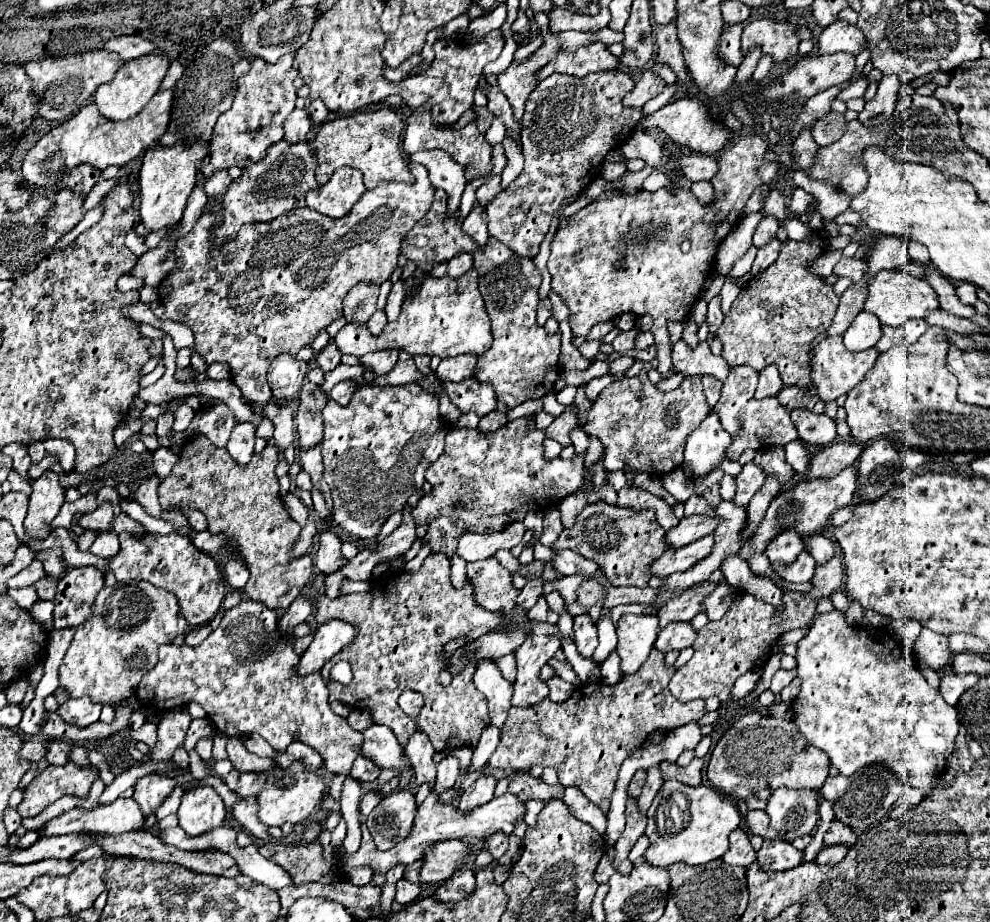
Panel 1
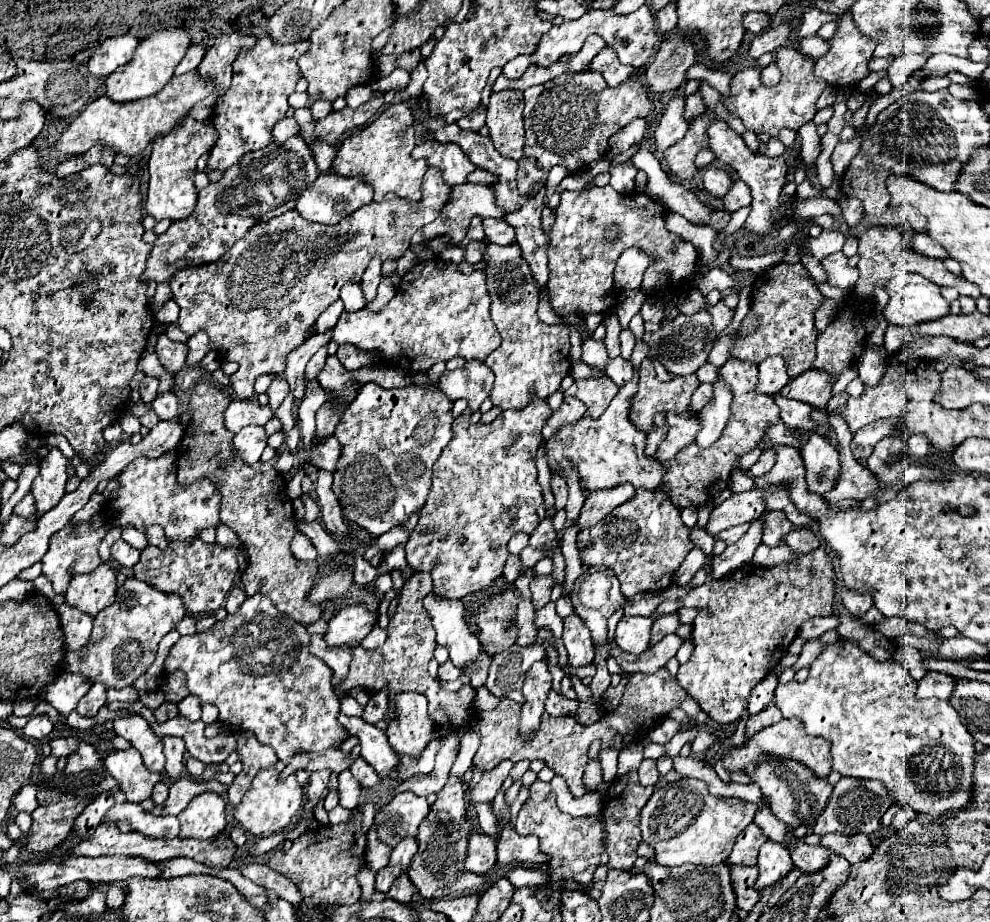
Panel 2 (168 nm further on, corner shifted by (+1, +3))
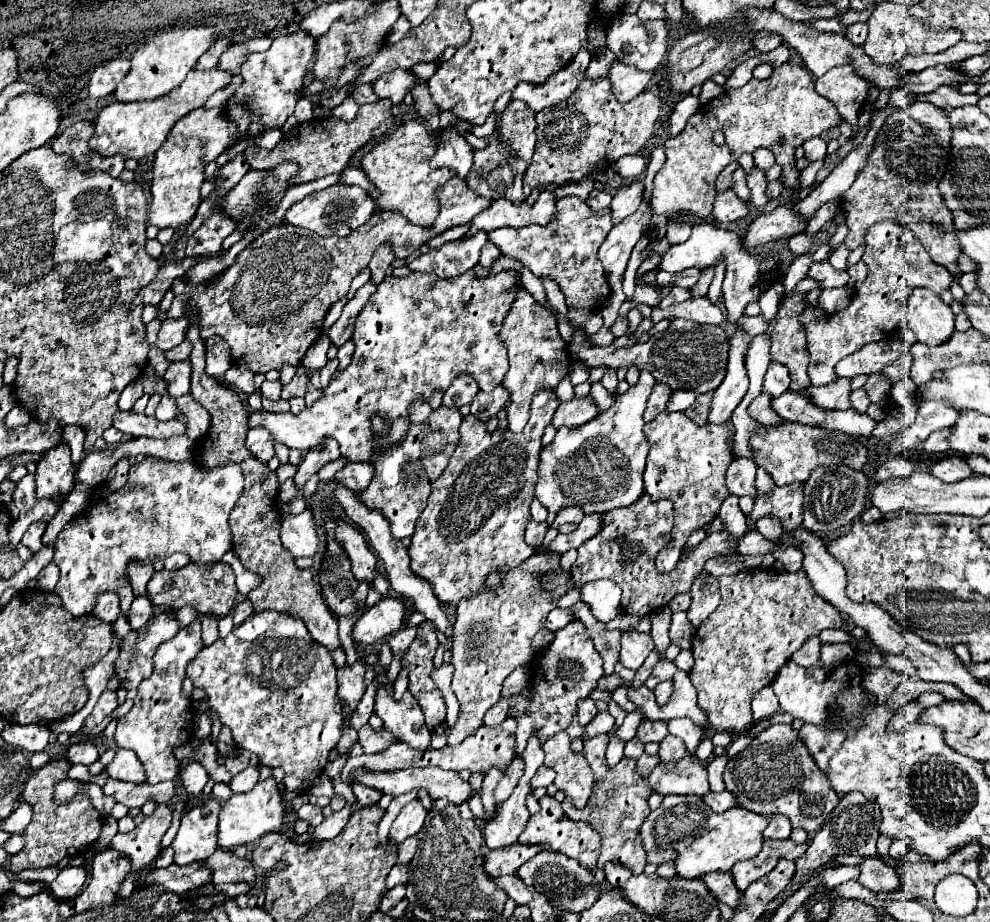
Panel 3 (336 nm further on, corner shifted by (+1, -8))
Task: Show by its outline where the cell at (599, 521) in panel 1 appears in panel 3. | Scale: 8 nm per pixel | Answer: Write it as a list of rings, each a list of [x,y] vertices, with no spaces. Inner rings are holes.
[[[646,493],[634,501],[634,505],[620,507],[606,513],[606,523],[602,531],[578,547],[578,559],[572,565],[572,579],[576,585],[584,585],[596,579],[610,579],[622,589],[622,611],[628,615],[648,615],[662,609],[678,593],[690,591],[696,575],[702,573],[702,565],[716,553],[730,555],[736,551],[736,543],[728,543],[722,533],[710,533],[698,547],[690,551],[690,557],[680,557],[674,571],[662,575],[656,569],[656,555],[662,547],[672,541],[674,525],[674,503],[668,499],[652,501]]]

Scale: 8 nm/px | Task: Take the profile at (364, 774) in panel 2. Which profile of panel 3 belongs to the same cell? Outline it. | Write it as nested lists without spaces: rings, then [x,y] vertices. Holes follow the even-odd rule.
[[[354,783],[352,785],[354,789],[354,795],[356,795],[356,803],[360,807],[370,807],[370,805],[376,805],[382,797],[382,793],[378,789],[372,789],[372,787],[366,787],[362,783]]]

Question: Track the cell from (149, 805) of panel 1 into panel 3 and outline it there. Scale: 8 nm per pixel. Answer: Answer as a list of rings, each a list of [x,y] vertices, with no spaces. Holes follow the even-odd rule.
[[[118,749],[114,761],[106,767],[106,773],[112,779],[120,781],[130,781],[130,783],[146,783],[146,771],[134,751],[128,749]]]

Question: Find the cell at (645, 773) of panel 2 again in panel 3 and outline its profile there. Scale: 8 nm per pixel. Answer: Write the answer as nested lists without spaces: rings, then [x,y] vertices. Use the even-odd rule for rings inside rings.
[[[686,755],[678,763],[658,763],[648,777],[648,785],[660,795],[698,795],[704,797],[708,789],[706,765],[694,755]]]

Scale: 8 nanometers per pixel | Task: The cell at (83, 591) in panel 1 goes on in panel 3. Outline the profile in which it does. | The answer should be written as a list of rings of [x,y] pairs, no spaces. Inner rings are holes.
[[[104,591],[96,597],[96,605],[90,611],[92,617],[106,621],[106,623],[114,623],[116,617],[120,613],[120,603],[118,603],[118,595],[114,591]]]

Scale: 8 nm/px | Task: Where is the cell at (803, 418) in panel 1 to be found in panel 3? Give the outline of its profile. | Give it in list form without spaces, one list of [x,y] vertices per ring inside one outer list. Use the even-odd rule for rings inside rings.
[[[760,393],[752,405],[748,407],[750,417],[754,417],[756,421],[764,423],[764,425],[782,425],[786,419],[782,419],[774,409],[772,409],[772,397]]]

